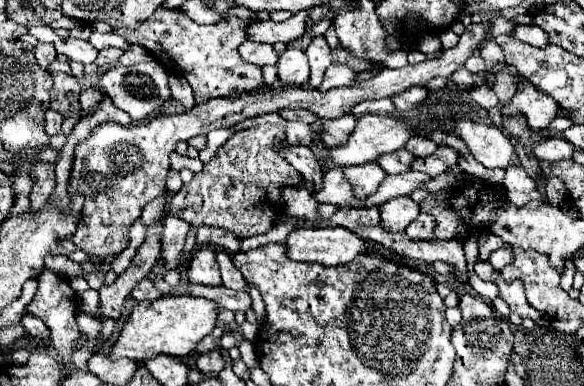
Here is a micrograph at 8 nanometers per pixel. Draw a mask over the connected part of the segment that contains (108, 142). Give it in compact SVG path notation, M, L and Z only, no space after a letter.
M469 24L465 32L459 38L459 44L451 50L443 50L441 56L405 66L399 70L383 68L381 74L373 76L367 82L357 82L353 86L345 88L331 88L327 92L319 92L315 88L283 88L267 94L247 94L237 100L207 100L203 104L195 104L189 112L175 114L175 116L157 116L143 124L133 124L129 128L123 128L115 122L99 124L91 134L89 140L83 140L75 148L73 158L73 172L71 172L71 184L75 186L83 196L83 214L81 222L77 226L77 232L73 234L73 244L81 248L83 252L95 254L99 258L105 258L109 254L119 254L129 244L129 226L139 218L143 212L143 206L151 202L151 198L157 198L165 190L165 176L169 170L169 154L175 150L177 142L187 142L189 138L197 134L207 134L213 128L231 126L233 122L239 122L241 118L259 116L265 112L279 112L283 108L307 108L315 112L319 118L339 118L343 114L349 114L355 104L363 100L373 98L385 98L405 92L411 86L425 86L429 80L439 76L451 76L459 66L465 64L465 60L481 46L481 42L487 38L487 26L485 24Z

